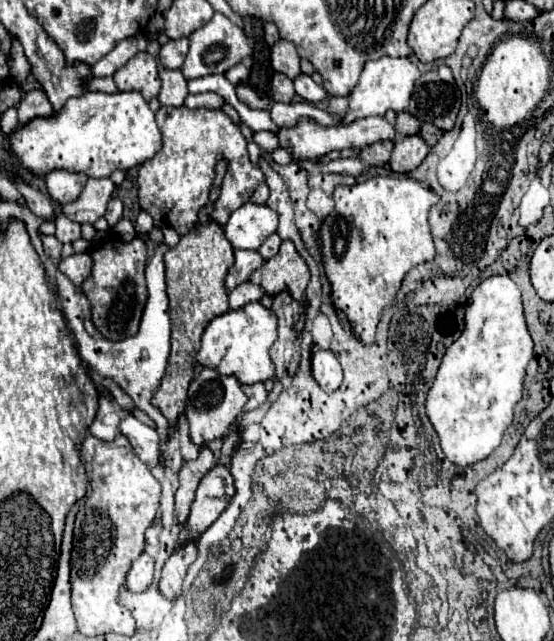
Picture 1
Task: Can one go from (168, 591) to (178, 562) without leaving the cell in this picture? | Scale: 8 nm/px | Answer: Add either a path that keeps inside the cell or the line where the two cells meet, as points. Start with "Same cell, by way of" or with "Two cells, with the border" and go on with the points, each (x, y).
Same cell, by way of (165, 586)

